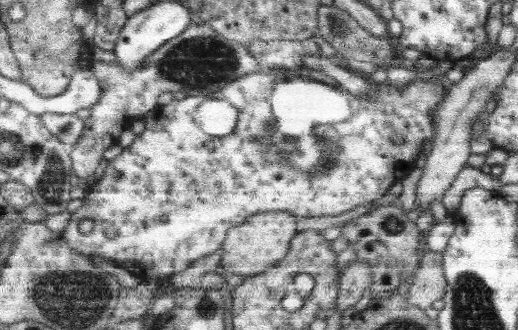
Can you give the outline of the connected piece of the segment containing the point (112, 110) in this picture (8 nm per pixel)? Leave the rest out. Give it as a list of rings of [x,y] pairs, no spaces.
[[[194,21],[186,28],[178,37],[162,44],[162,47],[156,49],[144,58],[138,69],[132,73],[128,73],[118,63],[105,63],[99,60],[93,62],[91,67],[92,73],[98,78],[102,93],[98,103],[90,109],[88,119],[85,119],[84,131],[80,136],[80,140],[76,146],[71,148],[72,172],[82,181],[88,178],[88,175],[94,173],[94,169],[100,163],[100,155],[104,153],[104,149],[108,147],[108,139],[112,139],[114,146],[119,141],[118,135],[124,131],[124,127],[128,125],[128,121],[136,115],[144,115],[152,111],[156,106],[156,99],[162,93],[186,93],[187,96],[204,96],[209,97],[217,91],[220,91],[226,84],[236,81],[249,73],[256,73],[266,70],[266,67],[259,63],[255,57],[252,57],[242,42],[232,41],[225,38],[215,30],[211,23],[204,21]]]

